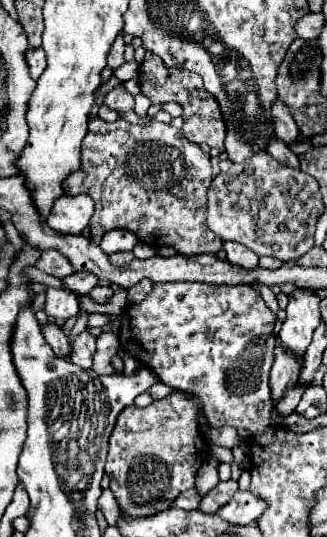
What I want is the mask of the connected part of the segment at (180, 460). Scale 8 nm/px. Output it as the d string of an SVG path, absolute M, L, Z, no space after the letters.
M176 392L148 408L126 406L120 412L110 436L106 474L126 518L144 518L168 510L178 494L194 486L196 472L208 458L208 442L198 430L198 404L196 396Z

